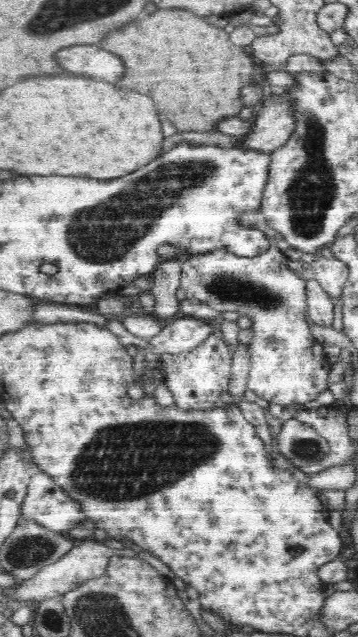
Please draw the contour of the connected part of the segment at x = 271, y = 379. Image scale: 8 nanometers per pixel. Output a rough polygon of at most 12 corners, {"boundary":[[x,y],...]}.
{"boundary":[[260,210],[267,251],[183,258],[187,298],[253,321],[247,387],[315,401],[336,376],[306,322],[307,281]]}

